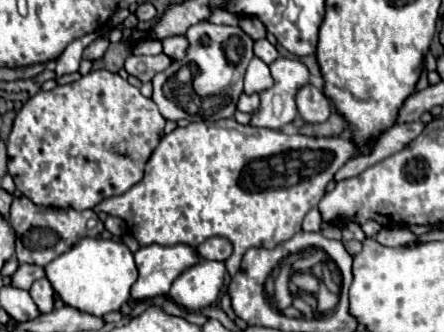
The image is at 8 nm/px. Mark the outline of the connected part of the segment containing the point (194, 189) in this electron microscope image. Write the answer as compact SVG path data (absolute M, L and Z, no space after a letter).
M235 119L189 123L187 127L177 127L173 133L161 139L159 147L145 165L145 177L137 185L123 195L101 201L95 211L105 211L123 219L139 245L183 243L197 247L209 237L227 237L233 245L233 253L225 265L232 277L239 271L241 257L247 249L273 249L301 231L301 221L307 211L319 203L335 171L343 167L355 155L355 151L357 147L353 145L349 133L343 133L341 137L315 139L305 135L283 135L275 129L241 125Z

